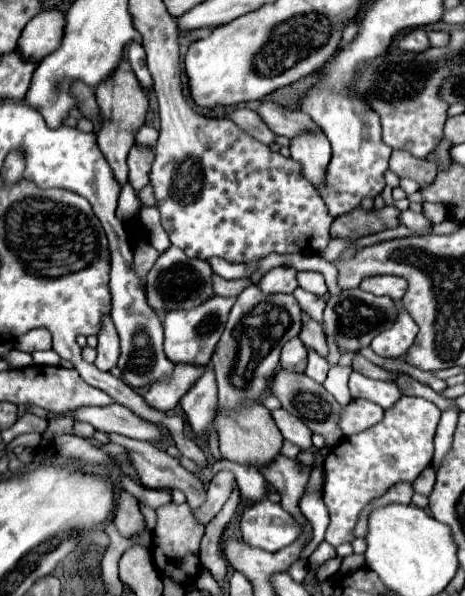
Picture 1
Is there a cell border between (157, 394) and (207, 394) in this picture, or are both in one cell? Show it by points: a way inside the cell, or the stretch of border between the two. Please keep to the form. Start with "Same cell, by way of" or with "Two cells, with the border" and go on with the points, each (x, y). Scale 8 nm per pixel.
Two cells, with the border (179, 408), (181, 398), (192, 388), (192, 385), (195, 385), (197, 380), (203, 377), (203, 374), (211, 366)

